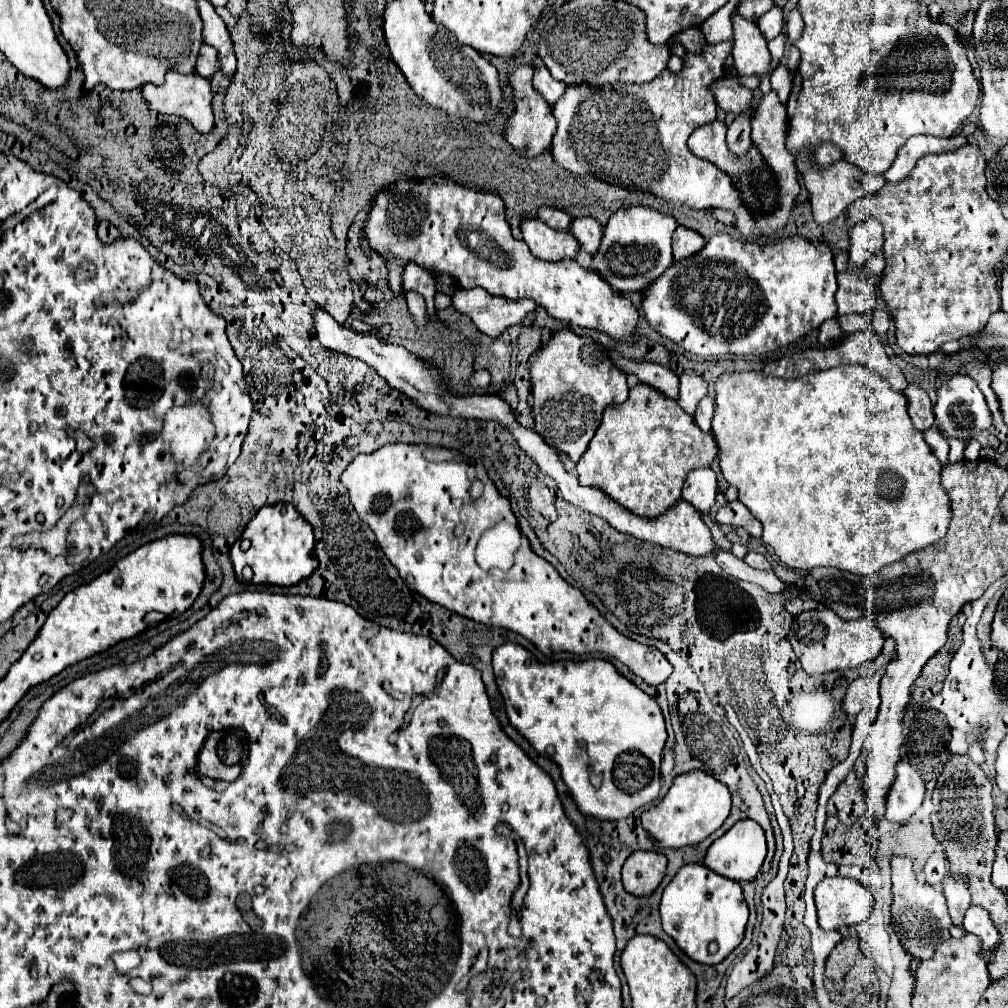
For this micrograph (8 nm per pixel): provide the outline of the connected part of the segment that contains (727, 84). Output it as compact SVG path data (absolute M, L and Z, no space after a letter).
M725 76L717 84L713 84L713 94L717 100L717 106L725 112L731 112L735 116L747 114L753 116L751 112L751 100L753 92L745 86L741 86L737 76Z

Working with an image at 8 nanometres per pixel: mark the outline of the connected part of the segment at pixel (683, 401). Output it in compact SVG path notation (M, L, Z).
M683 370L679 374L679 406L693 416L697 404L707 394L708 385L695 370Z

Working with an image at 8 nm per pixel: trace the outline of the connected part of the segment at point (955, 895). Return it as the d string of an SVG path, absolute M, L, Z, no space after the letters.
M947 872L943 878L943 894L947 898L949 914L953 924L961 926L965 910L971 904L971 890L969 890L969 878L965 874L951 874Z

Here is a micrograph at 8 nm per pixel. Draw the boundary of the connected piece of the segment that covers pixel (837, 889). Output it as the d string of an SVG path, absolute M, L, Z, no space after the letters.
M825 878L815 888L817 916L823 930L839 930L863 922L875 900L871 892L855 878Z

